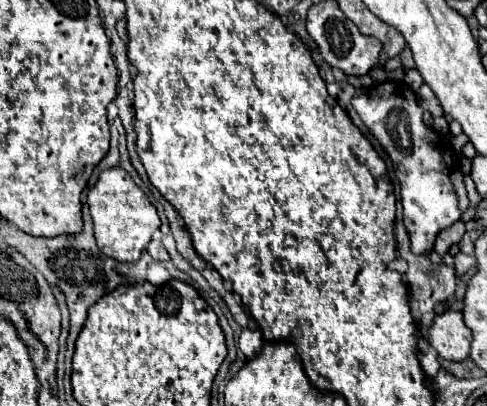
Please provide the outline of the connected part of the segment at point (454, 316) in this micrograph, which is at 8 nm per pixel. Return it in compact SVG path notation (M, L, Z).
M448 310L434 318L432 326L428 328L428 342L440 352L446 360L466 360L468 358L468 326L462 320L462 312Z

